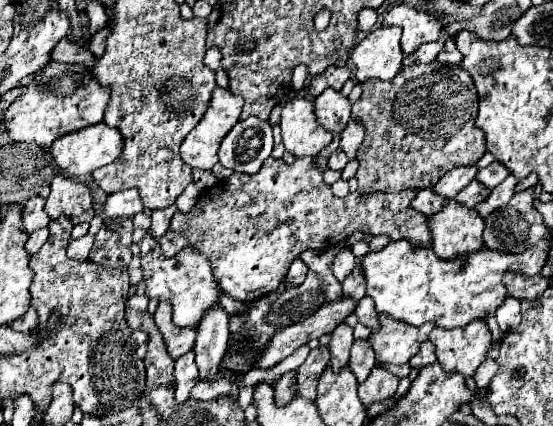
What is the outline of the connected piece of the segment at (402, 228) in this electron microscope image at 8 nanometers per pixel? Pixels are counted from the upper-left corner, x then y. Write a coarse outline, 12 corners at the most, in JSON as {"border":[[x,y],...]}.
{"border":[[312,158],[216,182],[160,238],[222,292],[274,292],[354,232],[432,246],[416,190],[332,194]]}

